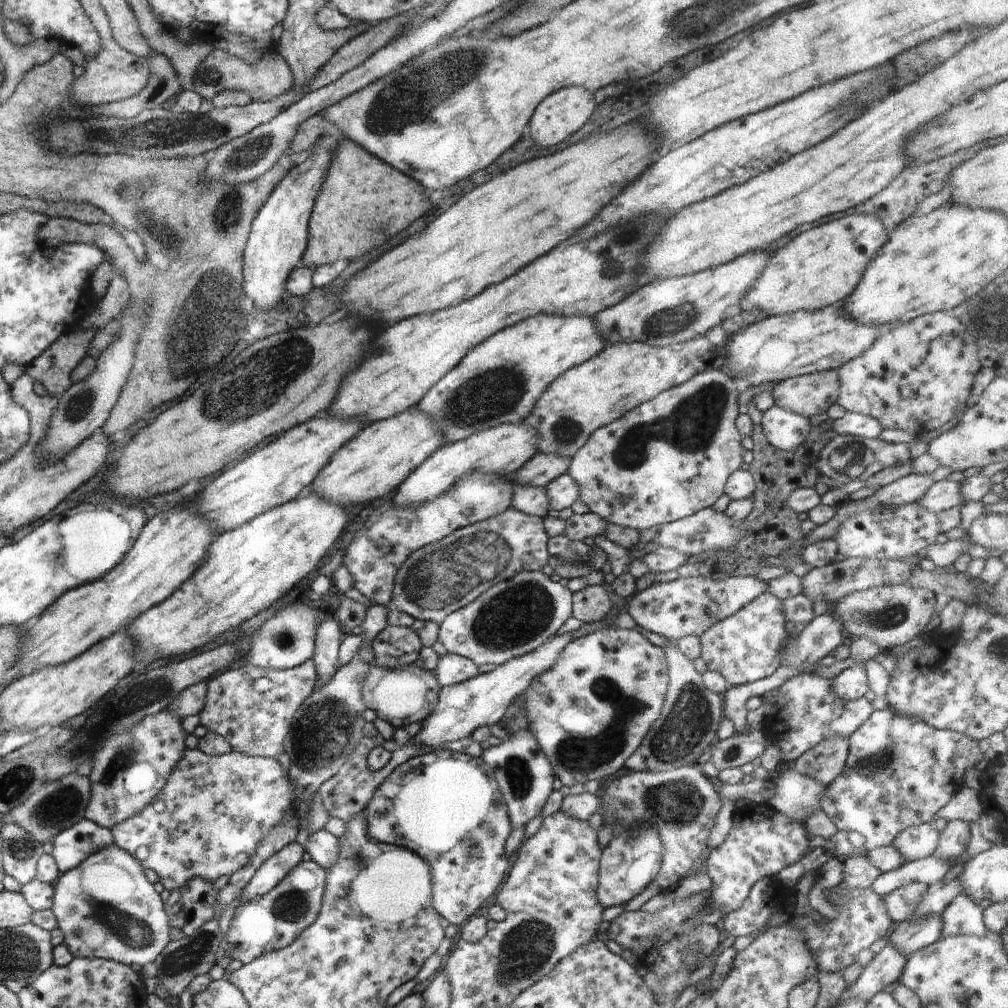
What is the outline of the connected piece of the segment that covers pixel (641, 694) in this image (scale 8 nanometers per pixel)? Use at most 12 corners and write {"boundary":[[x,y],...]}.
{"boundary":[[635,629],[576,638],[523,694],[555,777],[606,783],[665,702]]}

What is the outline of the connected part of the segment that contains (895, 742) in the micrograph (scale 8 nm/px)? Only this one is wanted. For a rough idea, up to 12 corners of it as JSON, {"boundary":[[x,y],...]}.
{"boundary":[[876,710],[822,796],[864,850],[931,823],[984,757]]}

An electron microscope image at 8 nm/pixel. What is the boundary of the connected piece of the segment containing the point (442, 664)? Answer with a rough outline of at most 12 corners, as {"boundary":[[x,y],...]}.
{"boundary":[[446,652],[434,668],[439,687],[479,674],[468,658]]}

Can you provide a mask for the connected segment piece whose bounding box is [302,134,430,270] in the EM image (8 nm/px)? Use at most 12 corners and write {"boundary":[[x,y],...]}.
{"boundary":[[340,134],[302,266],[356,260],[430,210]]}

